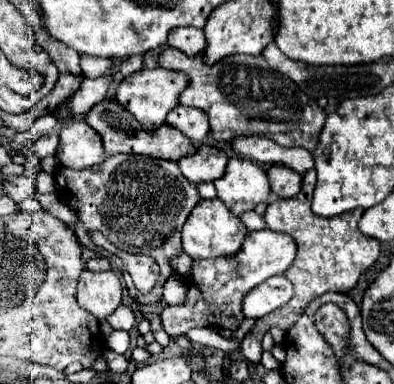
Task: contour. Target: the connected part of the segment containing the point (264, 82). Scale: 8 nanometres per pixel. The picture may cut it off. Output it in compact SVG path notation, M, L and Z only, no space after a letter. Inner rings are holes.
M166 47L160 53L160 67L182 71L182 73L188 75L190 85L180 95L180 103L202 109L210 119L212 137L220 143L230 143L230 141L234 141L236 137L242 137L242 135L264 135L264 137L276 141L282 147L302 147L302 149L308 149L308 151L312 151L318 143L318 135L320 135L324 121L326 121L326 111L320 109L316 101L308 99L292 79L284 77L282 73L272 71L262 55L256 55L256 57L252 57L252 55L232 55L232 57L226 57L224 61L218 61L216 65L208 67L202 61L200 55L188 57L188 55L180 53L178 49Z

